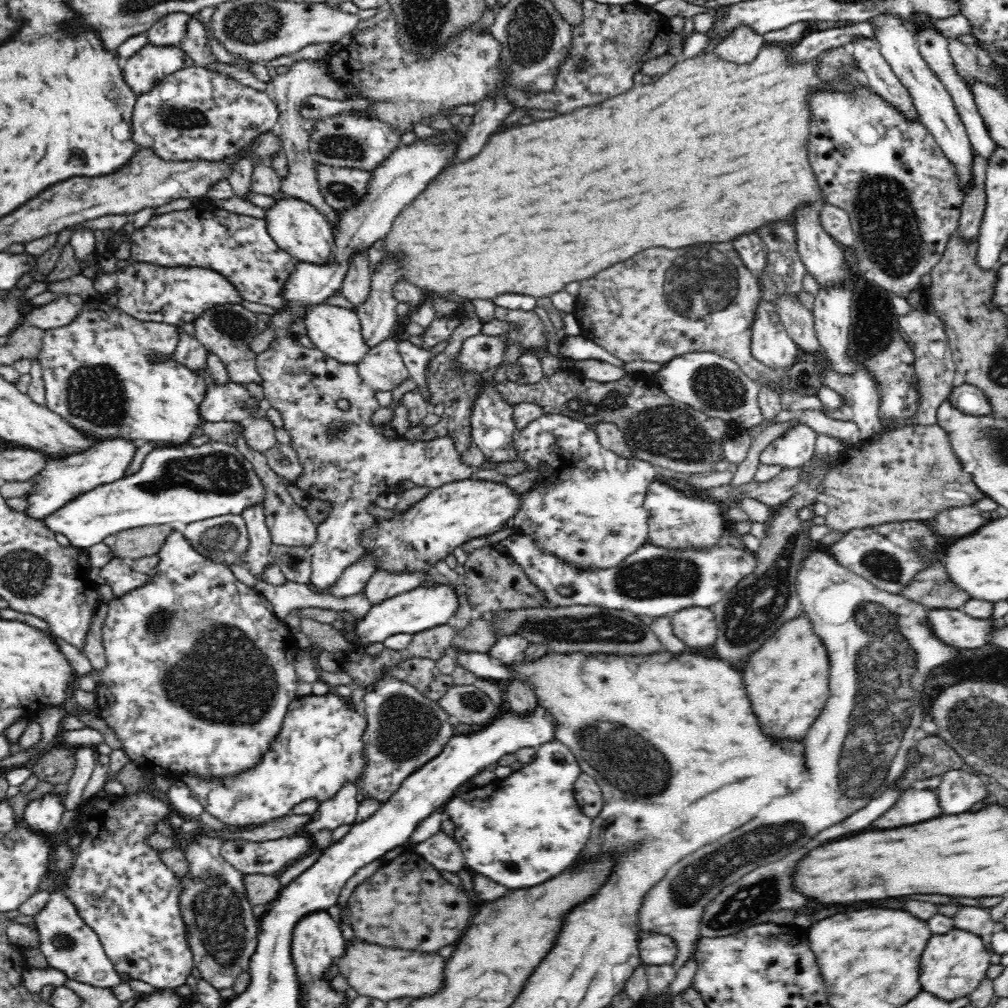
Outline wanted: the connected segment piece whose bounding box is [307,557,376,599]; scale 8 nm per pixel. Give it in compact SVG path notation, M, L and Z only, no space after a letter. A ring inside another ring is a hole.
M360 558L344 570L344 573L336 580L336 584L328 586L326 590L321 590L310 581L307 586L314 594L344 599L346 596L359 594L374 573L376 573L375 562L371 558Z

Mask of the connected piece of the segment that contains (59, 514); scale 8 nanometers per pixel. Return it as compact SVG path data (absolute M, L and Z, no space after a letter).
M210 440L203 445L190 442L172 444L168 448L154 450L146 455L140 468L124 478L95 486L92 490L68 501L54 514L42 518L40 523L54 533L65 536L74 549L87 552L92 546L101 544L111 534L142 526L174 525L182 528L192 522L199 522L215 516L242 514L247 506L263 500L264 482L254 471L253 464L236 450L234 444Z

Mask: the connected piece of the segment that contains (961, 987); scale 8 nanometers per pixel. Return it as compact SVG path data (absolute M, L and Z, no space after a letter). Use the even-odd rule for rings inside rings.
M954 930L944 936L934 936L930 938L920 962L922 990L946 1002L969 997L978 989L978 984L986 978L986 970L991 965L990 956L990 952L986 950L981 937L977 934Z

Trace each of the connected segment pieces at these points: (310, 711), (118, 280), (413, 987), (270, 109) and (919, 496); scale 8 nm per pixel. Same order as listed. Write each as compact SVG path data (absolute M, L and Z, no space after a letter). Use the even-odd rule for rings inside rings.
M332 691L325 695L311 694L294 700L286 712L284 724L280 734L276 736L272 748L266 752L262 762L246 770L238 776L224 778L224 780L202 780L191 776L182 776L182 783L186 783L197 801L203 806L203 810L220 820L220 822L237 826L250 824L263 825L269 820L280 818L290 813L292 807L306 798L317 796L320 802L333 797L344 781L352 781L357 784L357 778L363 771L365 758L363 757L364 740L362 733L366 726L364 713L358 715L346 706L346 702L336 692Z
M134 262L126 265L121 271L102 273L93 281L100 294L115 294L118 297L117 307L129 316L139 321L177 326L190 323L193 318L200 316L206 308L214 304L237 303L243 299L221 274L197 266L166 268L147 262Z
M355 936L353 939L345 941L345 949L343 950L343 953L333 962L333 964L336 965L336 968L338 968L338 975L343 976L346 979L346 982L349 984L349 988L354 989L358 996L368 996L372 999L379 999L387 1004L390 1000L404 998L404 996L416 999L420 998L420 996L426 996L426 994L434 994L434 990L438 990L438 986L442 984L442 968L444 968L444 959L440 958L440 955L437 953L424 953L414 950L402 950L394 947L382 946L379 944L366 942Z
M185 67L175 74L166 76L153 86L150 92L139 96L131 118L131 140L136 151L149 148L162 160L170 163L187 162L186 160L224 163L224 160L236 156L246 144L260 134L276 129L278 115L276 103L272 103L265 92L246 87L234 79L222 77L203 67Z
M936 423L930 426L908 425L892 428L863 449L848 447L832 463L822 486L825 490L822 498L829 508L824 525L830 533L842 534L888 522L930 523L941 511L955 506L972 505L974 500L986 497L974 486L971 476L961 470L958 459L949 447L947 434Z

